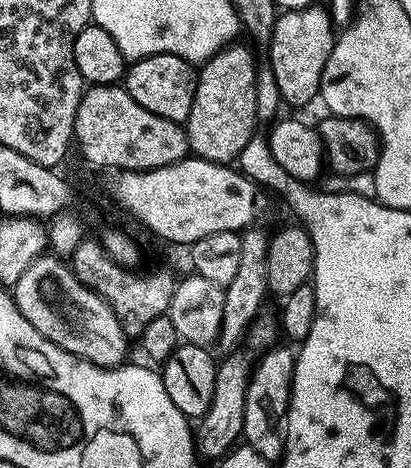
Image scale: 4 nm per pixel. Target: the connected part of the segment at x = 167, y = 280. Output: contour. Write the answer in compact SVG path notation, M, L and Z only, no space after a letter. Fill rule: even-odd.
M90 237L83 238L82 244L68 263L74 276L84 285L88 285L88 289L92 289L110 306L127 336L141 336L142 331L148 329L150 322L156 321L156 317L165 315L170 310L176 282L176 275L170 271L137 271L122 267L107 253L97 238Z

